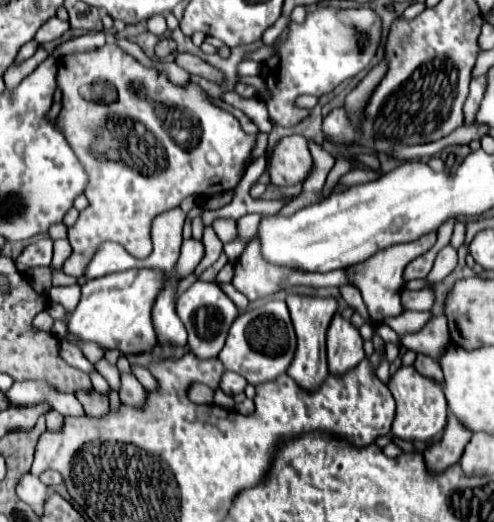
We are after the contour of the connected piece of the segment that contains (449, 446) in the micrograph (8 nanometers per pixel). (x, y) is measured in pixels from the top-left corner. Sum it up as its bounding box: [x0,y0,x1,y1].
[423,414,473,472]

